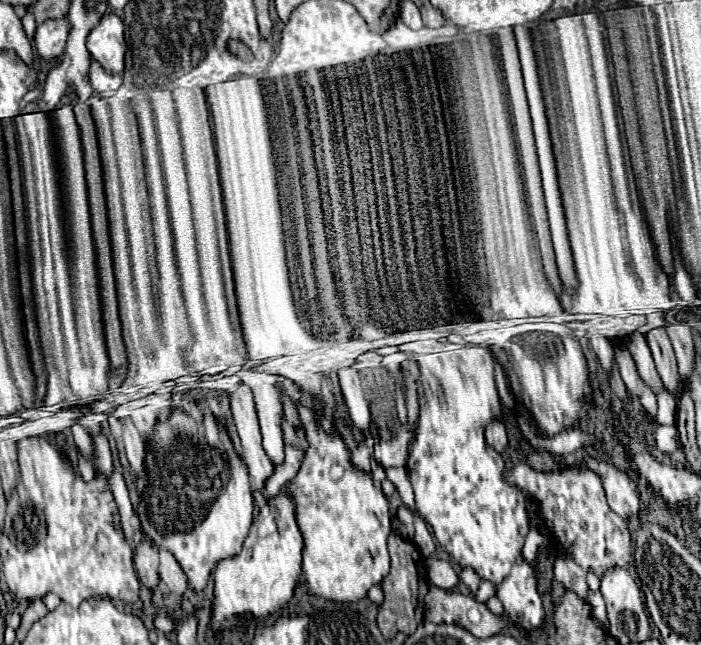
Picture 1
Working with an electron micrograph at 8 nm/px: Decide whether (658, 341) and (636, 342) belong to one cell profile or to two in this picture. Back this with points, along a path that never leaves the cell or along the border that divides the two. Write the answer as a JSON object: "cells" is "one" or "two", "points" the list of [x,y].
{"cells":"two","points":[[646,335],[646,340],[648,341],[657,371],[659,372],[661,379],[663,380],[666,390]]}

